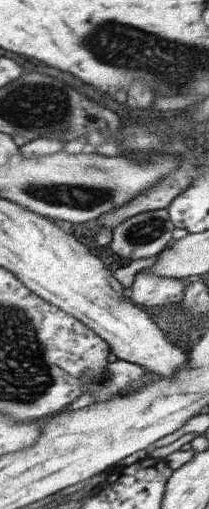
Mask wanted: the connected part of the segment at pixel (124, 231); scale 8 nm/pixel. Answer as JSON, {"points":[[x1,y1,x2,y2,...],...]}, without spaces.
{"points":[[168,208,138,213,113,229,113,241,109,247,113,255,131,257,131,260,157,256,174,241,176,225,168,212]]}

